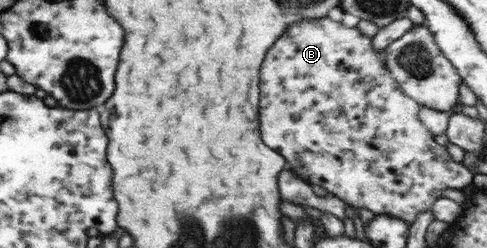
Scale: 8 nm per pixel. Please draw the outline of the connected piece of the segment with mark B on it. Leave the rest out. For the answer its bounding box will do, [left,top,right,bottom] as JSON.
[261,17,471,224]

